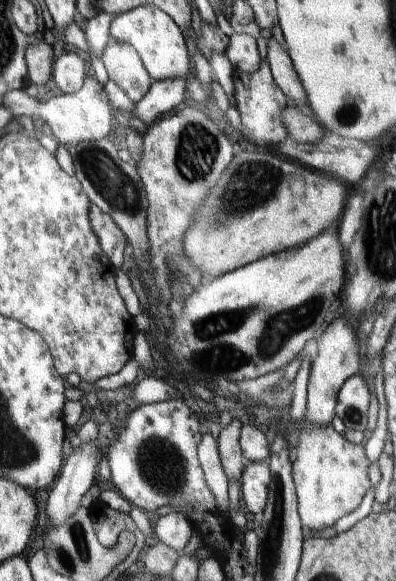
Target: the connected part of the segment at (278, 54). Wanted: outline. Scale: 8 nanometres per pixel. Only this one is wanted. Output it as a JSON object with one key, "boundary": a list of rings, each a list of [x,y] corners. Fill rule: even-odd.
{"boundary":[[[274,37],[269,39],[266,55],[276,85],[282,89],[284,95],[290,101],[294,101],[290,105],[308,104],[305,89],[293,66],[289,53],[280,46],[280,43]]]}

